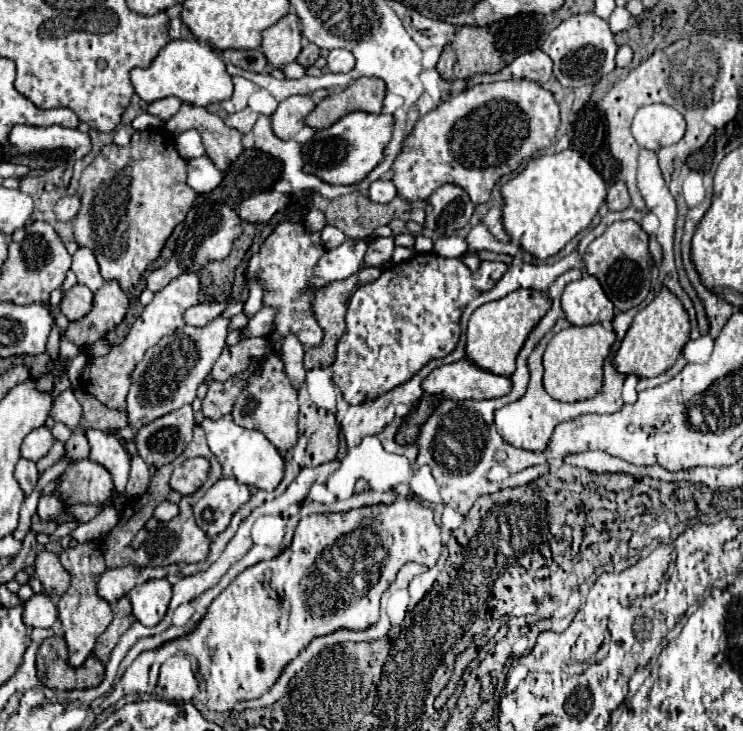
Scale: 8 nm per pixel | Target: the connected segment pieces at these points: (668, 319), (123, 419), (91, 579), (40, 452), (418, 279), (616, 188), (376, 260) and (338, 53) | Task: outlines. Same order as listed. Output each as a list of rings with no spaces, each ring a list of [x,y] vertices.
[[[662,287],[656,299],[648,303],[644,309],[640,309],[638,315],[634,317],[634,323],[628,329],[614,357],[614,367],[624,375],[636,373],[638,377],[656,377],[668,371],[678,361],[688,339],[690,339],[690,315],[684,309],[682,301],[666,287]]]
[[[82,389],[74,391],[76,399],[80,401],[84,415],[80,419],[80,429],[98,429],[98,431],[110,431],[110,429],[122,429],[128,425],[128,417],[124,411],[114,411],[104,407],[96,397],[90,393],[84,393]]]
[[[90,541],[90,543],[76,545],[76,547],[66,547],[60,555],[60,563],[70,573],[72,583],[70,583],[68,591],[56,603],[58,619],[62,623],[62,631],[64,631],[64,637],[66,637],[66,643],[68,643],[70,665],[80,667],[86,661],[86,657],[92,653],[98,635],[102,635],[104,629],[108,627],[108,623],[112,621],[110,603],[104,601],[96,593],[98,579],[108,569],[106,561],[104,561],[104,543],[102,541]]]
[[[42,425],[42,427],[38,427],[38,429],[32,429],[32,431],[24,437],[22,447],[20,447],[20,453],[22,453],[24,459],[36,463],[38,459],[42,459],[42,457],[50,451],[52,443],[54,443],[54,437],[52,437],[50,429],[48,429],[46,425]]]
[[[416,253],[412,259],[384,269],[374,283],[358,287],[348,305],[346,333],[338,341],[336,361],[330,367],[332,381],[340,387],[344,399],[350,405],[374,401],[412,379],[428,361],[452,353],[460,341],[460,315],[464,307],[480,293],[490,291],[510,267],[510,263],[482,261],[476,271],[470,271],[462,259],[446,259],[436,253]]]
[[[618,181],[610,187],[608,191],[608,209],[610,211],[622,211],[630,205],[630,197],[628,197],[628,187],[624,181]]]
[[[380,237],[378,241],[368,245],[366,265],[380,267],[382,263],[386,263],[392,257],[392,251],[394,251],[394,237]]]
[[[332,49],[326,61],[332,73],[348,73],[354,69],[354,57],[346,49]]]

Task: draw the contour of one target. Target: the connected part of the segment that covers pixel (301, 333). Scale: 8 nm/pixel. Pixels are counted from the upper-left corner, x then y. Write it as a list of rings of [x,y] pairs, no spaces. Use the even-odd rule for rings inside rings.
[[[282,221],[272,231],[272,235],[264,241],[260,251],[252,255],[252,259],[248,261],[246,277],[256,279],[262,285],[262,291],[264,291],[262,305],[276,309],[272,331],[266,337],[268,349],[276,355],[280,355],[282,351],[282,339],[290,333],[296,335],[304,347],[318,347],[322,343],[324,331],[316,323],[316,317],[312,311],[312,301],[314,301],[314,293],[318,287],[312,287],[308,283],[322,255],[324,255],[324,249],[322,249],[320,233],[312,233],[300,223]]]

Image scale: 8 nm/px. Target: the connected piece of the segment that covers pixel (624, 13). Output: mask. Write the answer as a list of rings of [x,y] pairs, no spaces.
[[[616,7],[614,13],[610,15],[608,23],[610,23],[610,29],[612,29],[614,33],[620,33],[620,31],[630,29],[630,27],[636,23],[636,17],[634,17],[626,7]]]

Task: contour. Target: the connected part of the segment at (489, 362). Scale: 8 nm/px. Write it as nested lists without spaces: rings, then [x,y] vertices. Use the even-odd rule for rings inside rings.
[[[516,289],[514,293],[490,301],[478,307],[468,321],[468,343],[466,357],[476,363],[484,371],[492,371],[496,375],[510,377],[516,371],[516,355],[528,339],[530,331],[538,325],[538,321],[548,313],[552,301],[546,293],[534,289]]]

